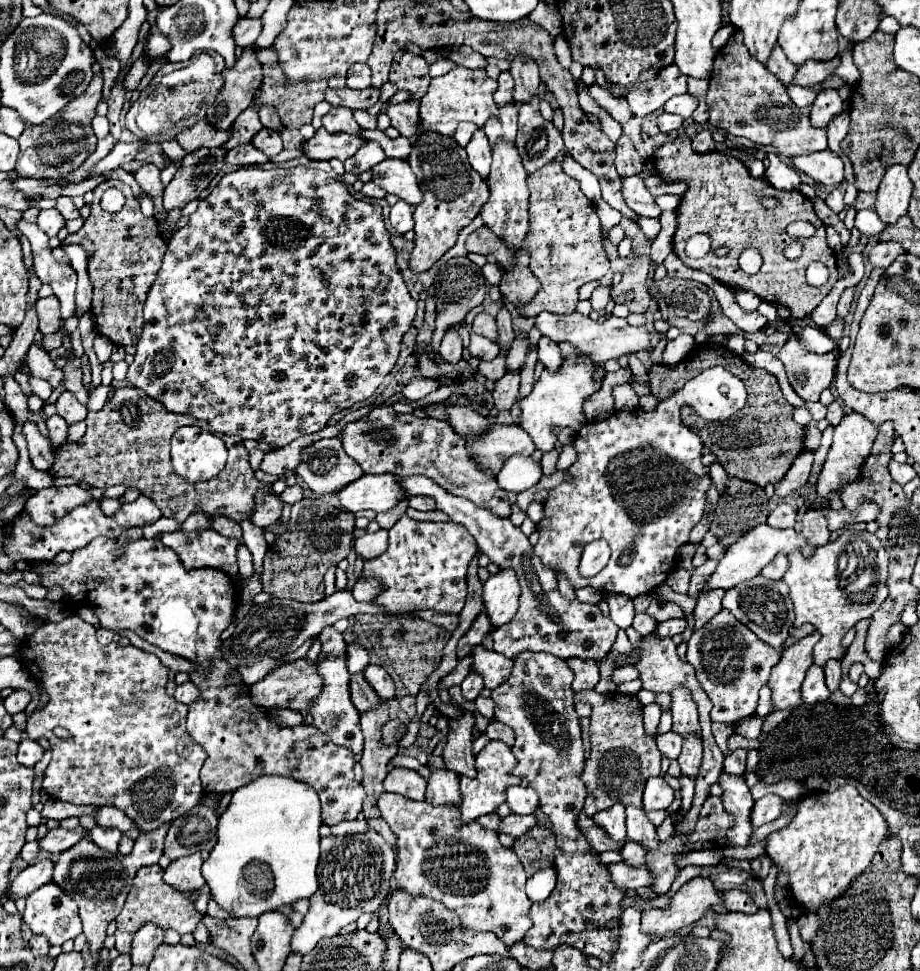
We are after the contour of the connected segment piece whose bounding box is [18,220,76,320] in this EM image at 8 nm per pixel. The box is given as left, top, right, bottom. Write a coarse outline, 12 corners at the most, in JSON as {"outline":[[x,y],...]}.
{"outline":[[26,220],[18,228],[32,244],[36,276],[50,284],[62,318],[74,312],[76,272],[52,256],[48,236]]}

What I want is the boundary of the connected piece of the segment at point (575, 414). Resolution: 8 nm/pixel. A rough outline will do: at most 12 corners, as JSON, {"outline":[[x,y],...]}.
{"outline":[[588,354],[542,370],[520,402],[520,428],[550,452],[556,428],[578,432],[602,388]]}

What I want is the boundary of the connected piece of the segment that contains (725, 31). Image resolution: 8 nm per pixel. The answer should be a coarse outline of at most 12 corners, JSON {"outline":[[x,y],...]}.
{"outline":[[724,24],[714,35],[712,46],[720,50],[734,33],[735,27]]}

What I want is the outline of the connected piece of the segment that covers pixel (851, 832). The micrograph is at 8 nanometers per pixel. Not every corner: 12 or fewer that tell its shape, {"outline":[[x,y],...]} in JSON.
{"outline":[[854,786],[810,792],[768,856],[814,912],[888,836]]}

